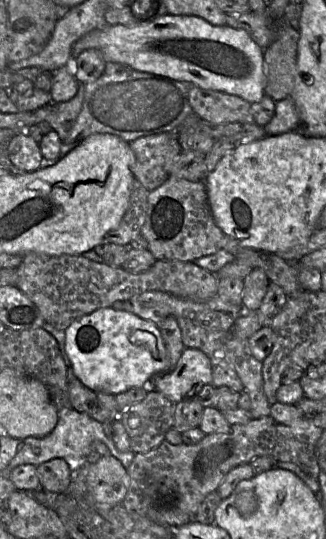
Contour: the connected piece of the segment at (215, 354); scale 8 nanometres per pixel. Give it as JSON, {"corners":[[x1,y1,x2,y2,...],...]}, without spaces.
{"corners":[[154,290,143,292,124,301,123,310,155,324,160,324,168,316,175,317,186,348,194,348,203,352,213,366,228,367,238,375,244,387,243,392,247,393,251,400,249,412,252,418,260,418,269,414,271,404,263,389,262,362,252,356,247,340,242,340,233,334,233,324,242,313,242,307,225,302,218,294,205,302,195,302,164,291]]}

